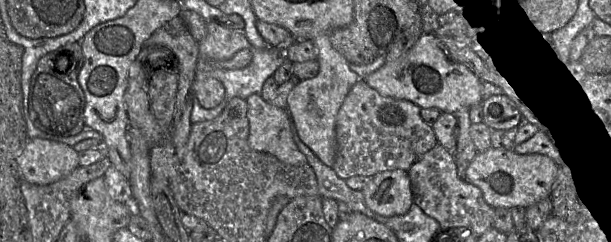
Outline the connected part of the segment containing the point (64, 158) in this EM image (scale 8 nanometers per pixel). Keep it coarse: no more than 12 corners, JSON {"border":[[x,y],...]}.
{"border":[[29,139],[18,156],[24,181],[49,185],[79,167],[66,144]]}

